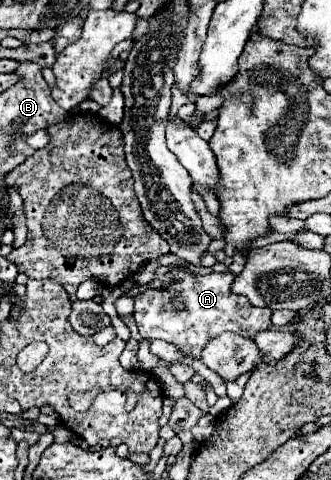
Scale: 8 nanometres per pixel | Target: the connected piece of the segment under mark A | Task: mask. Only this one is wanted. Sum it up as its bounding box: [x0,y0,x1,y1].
[134,267,272,357]

